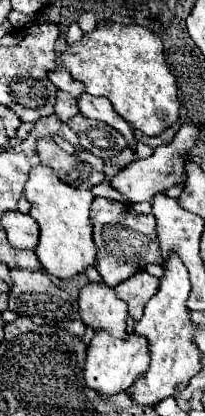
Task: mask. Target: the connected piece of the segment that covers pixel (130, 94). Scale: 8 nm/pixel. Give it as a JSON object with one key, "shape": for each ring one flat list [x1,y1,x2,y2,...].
{"shape":[[100,22,98,28,72,46,66,46,62,54,62,66,70,70,72,78,86,86,92,96,110,98,114,110,134,128,148,136,158,136,166,128,178,122,178,86,176,78,170,74,162,40,148,28,130,24,106,24]]}

